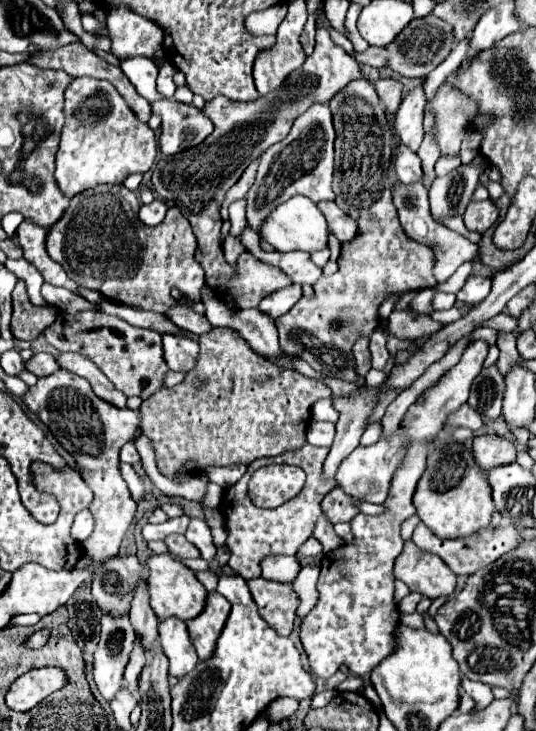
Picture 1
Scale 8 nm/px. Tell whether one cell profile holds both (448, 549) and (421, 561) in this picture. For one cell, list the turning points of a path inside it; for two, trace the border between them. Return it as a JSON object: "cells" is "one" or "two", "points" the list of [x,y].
{"cells":"two","points":[[411,540],[421,550],[439,556],[460,579]]}

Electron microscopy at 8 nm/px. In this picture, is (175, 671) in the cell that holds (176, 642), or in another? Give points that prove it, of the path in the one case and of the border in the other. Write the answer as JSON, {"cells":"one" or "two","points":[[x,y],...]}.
{"cells":"one","points":[[180,657]]}

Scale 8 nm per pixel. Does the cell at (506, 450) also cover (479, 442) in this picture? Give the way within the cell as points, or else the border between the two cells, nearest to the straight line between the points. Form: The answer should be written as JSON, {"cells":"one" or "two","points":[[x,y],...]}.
{"cells":"one","points":[[493,447]]}

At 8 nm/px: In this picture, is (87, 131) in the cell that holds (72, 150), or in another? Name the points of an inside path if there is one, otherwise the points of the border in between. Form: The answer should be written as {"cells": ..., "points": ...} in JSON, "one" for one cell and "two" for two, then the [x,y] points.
{"cells":"one","points":[[80,135]]}

